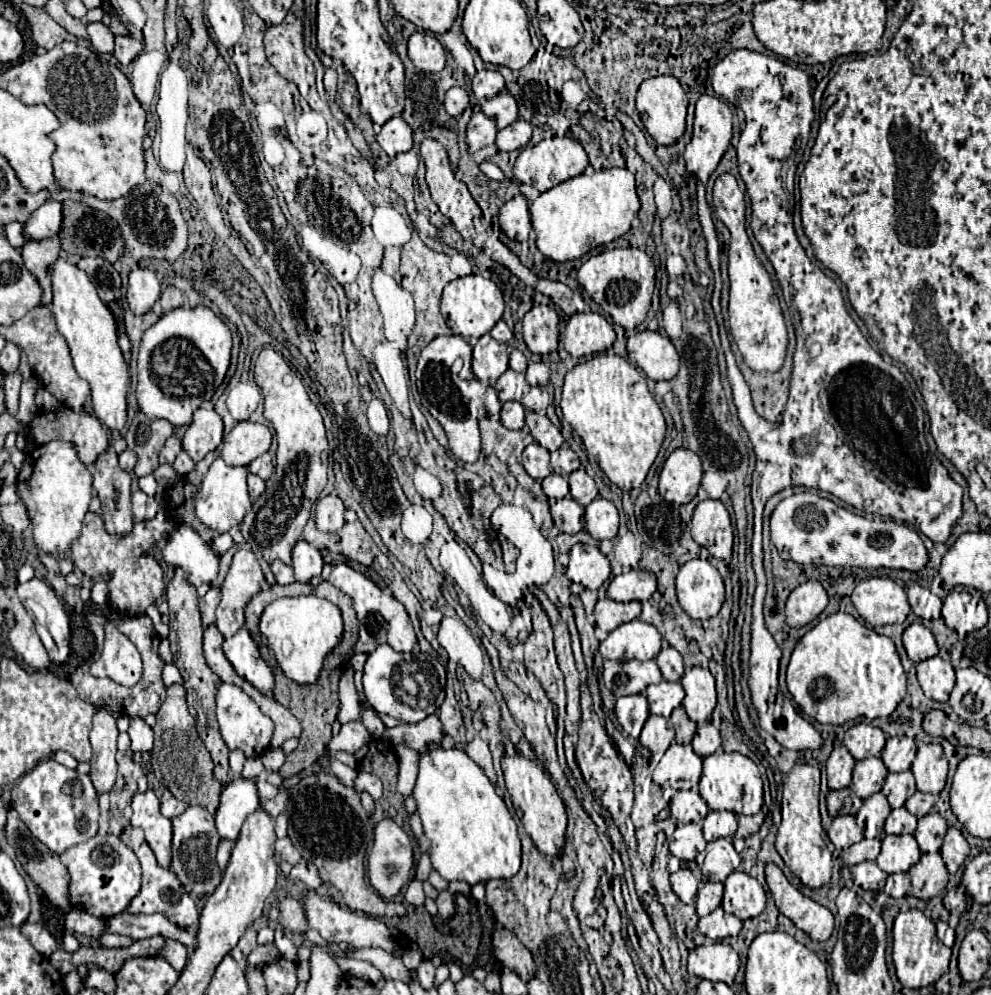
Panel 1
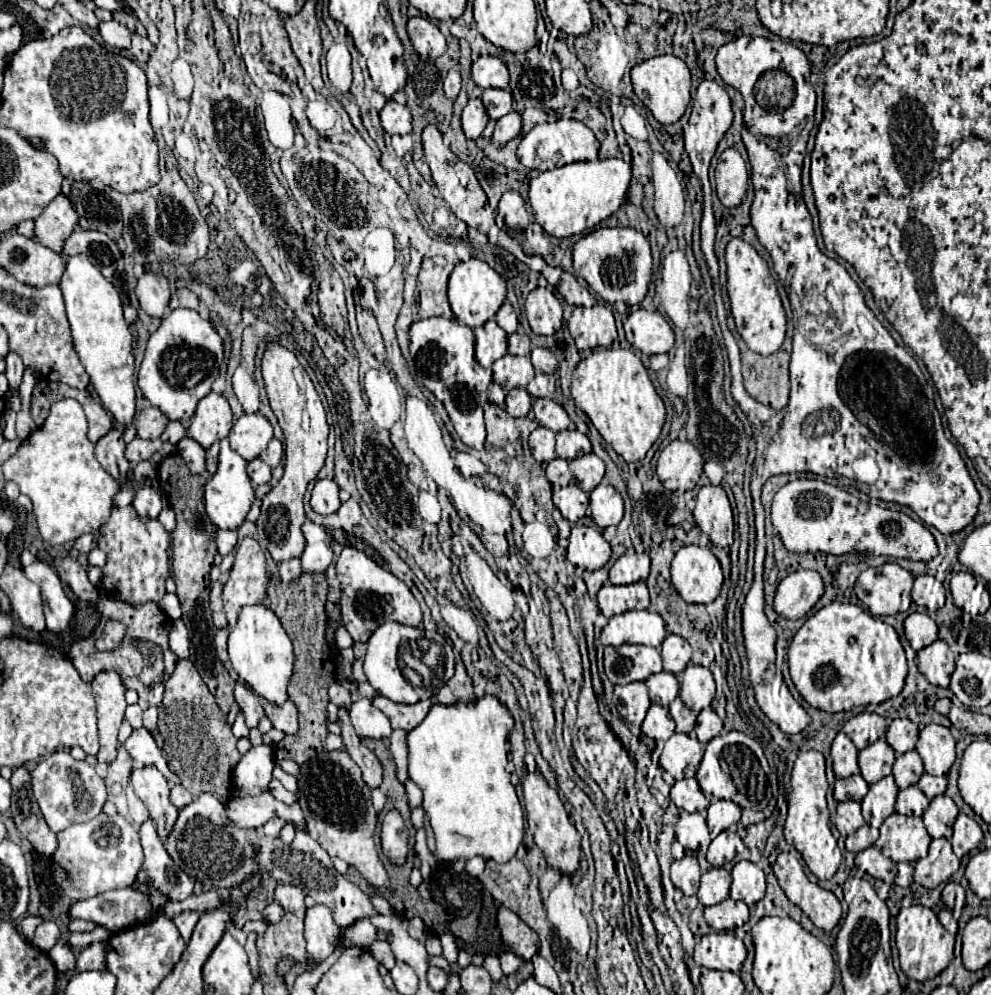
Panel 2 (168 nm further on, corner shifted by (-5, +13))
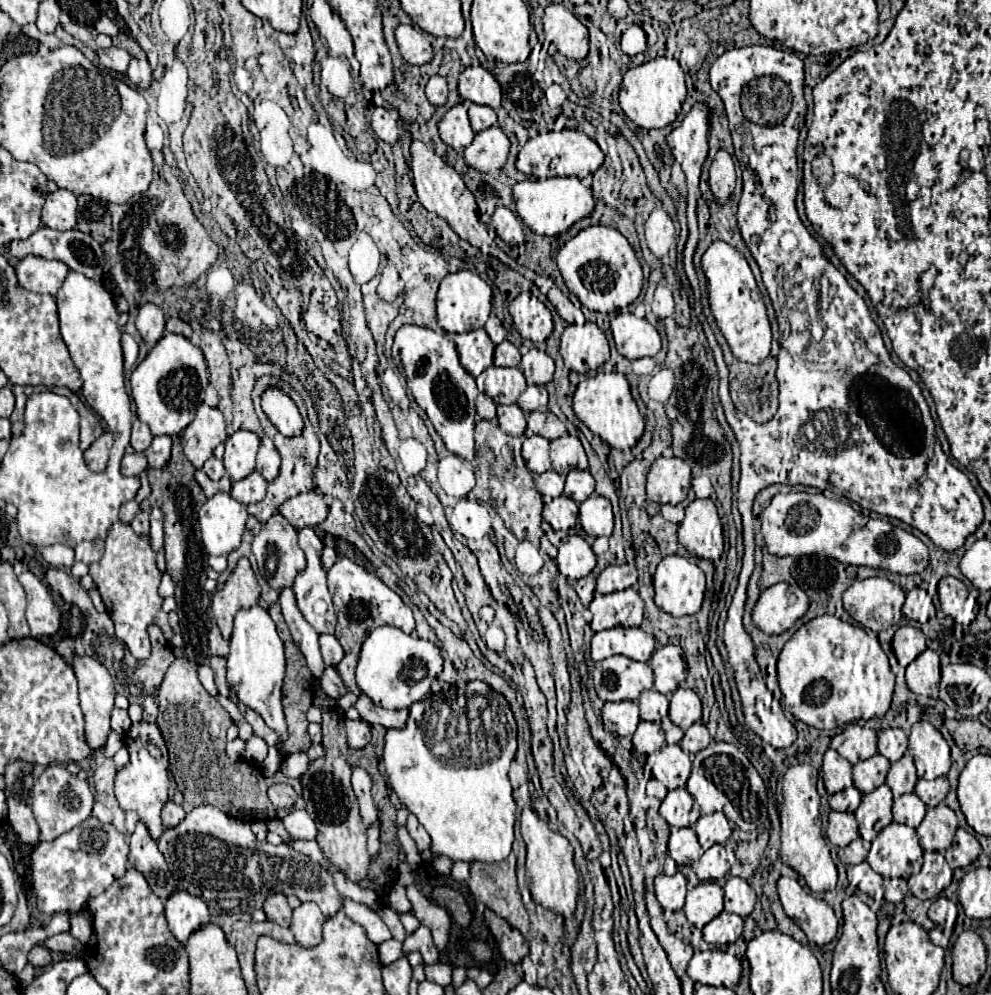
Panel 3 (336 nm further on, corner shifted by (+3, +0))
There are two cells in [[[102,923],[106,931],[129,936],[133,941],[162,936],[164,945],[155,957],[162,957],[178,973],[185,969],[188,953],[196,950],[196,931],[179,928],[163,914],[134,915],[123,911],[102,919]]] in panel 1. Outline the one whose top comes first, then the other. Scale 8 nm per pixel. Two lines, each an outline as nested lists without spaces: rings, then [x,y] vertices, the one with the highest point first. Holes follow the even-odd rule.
[[[123,911],[110,919],[102,919],[102,923],[106,931],[129,936],[133,941],[162,936],[164,941],[173,940],[183,944],[188,953],[196,950],[196,931],[179,928],[163,914],[134,915]]]
[[[166,940],[155,957],[162,957],[176,972],[181,973],[188,962],[188,950],[178,941]]]

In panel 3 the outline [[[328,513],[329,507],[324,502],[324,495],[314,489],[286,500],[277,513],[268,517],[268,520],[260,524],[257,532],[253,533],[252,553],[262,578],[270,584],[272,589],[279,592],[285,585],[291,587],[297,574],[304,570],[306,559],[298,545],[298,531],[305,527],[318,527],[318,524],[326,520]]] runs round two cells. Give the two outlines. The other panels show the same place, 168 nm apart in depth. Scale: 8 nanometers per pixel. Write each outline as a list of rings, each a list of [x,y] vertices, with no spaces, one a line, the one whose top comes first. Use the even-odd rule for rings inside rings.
[[[314,489],[286,500],[277,513],[299,531],[305,527],[318,527],[328,517],[329,507],[324,502],[324,495]]]
[[[275,513],[268,517],[268,520],[260,524],[257,532],[253,533],[253,542],[251,544],[252,553],[258,563],[259,571],[262,578],[266,580],[269,586],[281,591],[285,585],[289,587],[294,583],[294,578],[297,574],[304,570],[306,565],[305,554],[300,545],[298,545],[298,531],[290,522],[282,516],[282,514]]]

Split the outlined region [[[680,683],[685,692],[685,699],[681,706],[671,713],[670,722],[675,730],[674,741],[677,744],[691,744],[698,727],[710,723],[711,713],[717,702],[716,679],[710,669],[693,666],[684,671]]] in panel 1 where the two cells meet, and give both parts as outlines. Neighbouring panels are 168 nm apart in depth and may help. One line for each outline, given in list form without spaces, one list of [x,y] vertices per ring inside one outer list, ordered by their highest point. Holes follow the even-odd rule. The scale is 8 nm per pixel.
[[[693,666],[684,671],[680,683],[685,692],[681,707],[689,719],[698,726],[710,723],[717,702],[714,673],[708,668]]]
[[[681,706],[675,708],[671,713],[670,722],[675,730],[674,741],[677,744],[691,744],[699,726],[689,719],[684,708]]]

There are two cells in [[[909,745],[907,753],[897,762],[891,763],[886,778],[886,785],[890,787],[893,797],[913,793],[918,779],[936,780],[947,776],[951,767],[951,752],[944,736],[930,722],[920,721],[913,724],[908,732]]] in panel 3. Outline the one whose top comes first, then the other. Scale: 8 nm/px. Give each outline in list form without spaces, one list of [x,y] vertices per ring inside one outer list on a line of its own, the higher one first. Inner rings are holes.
[[[930,722],[913,724],[908,732],[907,754],[912,756],[918,779],[936,780],[947,776],[951,752],[944,736]]]
[[[906,753],[900,760],[891,763],[885,783],[890,787],[893,797],[913,793],[918,775],[912,756]]]

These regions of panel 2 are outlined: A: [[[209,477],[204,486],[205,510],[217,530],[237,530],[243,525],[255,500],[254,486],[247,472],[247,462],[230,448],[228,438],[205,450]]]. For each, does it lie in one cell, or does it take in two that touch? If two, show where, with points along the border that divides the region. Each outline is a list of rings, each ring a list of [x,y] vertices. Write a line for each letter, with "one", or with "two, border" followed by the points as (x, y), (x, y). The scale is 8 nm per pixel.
A: two, border (219, 442), (217, 466), (210, 477)

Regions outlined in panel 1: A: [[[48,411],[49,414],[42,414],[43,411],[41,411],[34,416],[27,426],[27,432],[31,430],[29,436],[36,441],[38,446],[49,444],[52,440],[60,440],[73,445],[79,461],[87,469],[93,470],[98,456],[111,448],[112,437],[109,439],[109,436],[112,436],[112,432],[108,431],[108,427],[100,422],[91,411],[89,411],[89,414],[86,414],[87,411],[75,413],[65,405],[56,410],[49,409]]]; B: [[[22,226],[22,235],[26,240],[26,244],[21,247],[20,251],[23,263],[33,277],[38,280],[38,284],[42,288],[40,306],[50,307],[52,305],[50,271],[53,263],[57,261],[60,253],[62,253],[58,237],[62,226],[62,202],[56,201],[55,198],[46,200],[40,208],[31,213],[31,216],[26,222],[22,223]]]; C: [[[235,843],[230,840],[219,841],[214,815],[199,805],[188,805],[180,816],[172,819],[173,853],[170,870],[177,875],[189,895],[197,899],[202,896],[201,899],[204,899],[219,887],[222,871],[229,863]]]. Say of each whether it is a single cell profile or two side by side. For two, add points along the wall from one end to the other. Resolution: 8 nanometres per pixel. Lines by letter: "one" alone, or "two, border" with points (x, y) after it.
A: one
B: two, border (57, 236), (52, 235), (46, 239), (26, 242)
C: two, border (220, 841), (215, 852), (215, 862), (221, 871)

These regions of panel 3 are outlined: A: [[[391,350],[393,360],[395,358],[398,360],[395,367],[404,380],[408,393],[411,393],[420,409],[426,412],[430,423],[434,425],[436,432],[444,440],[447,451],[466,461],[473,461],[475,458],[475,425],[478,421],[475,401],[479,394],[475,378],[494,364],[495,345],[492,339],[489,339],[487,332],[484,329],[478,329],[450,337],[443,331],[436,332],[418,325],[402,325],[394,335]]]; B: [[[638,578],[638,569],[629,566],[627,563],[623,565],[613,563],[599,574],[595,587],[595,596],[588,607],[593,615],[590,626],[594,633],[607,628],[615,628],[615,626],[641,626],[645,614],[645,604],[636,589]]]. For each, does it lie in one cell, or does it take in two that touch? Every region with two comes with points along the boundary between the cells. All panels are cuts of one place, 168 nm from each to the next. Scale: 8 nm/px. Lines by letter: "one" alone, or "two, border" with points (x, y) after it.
A: two, border (452, 337), (459, 363), (474, 379)
B: two, border (635, 587), (626, 587), (623, 590), (604, 594), (595, 593)

